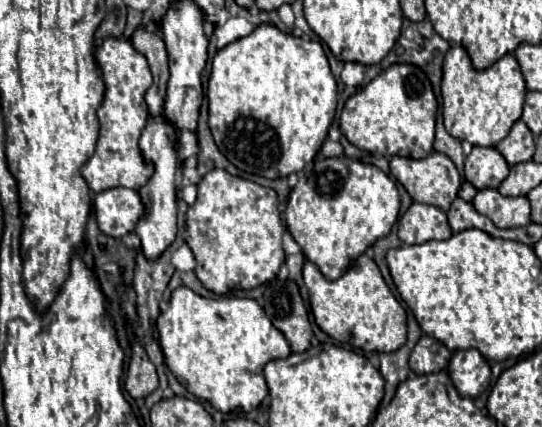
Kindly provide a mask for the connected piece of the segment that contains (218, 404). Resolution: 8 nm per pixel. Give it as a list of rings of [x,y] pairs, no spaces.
[[[178,287],[172,291],[170,305],[164,313],[160,313],[156,321],[160,333],[160,347],[166,357],[168,369],[176,375],[176,379],[198,399],[206,399],[218,411],[252,411],[262,399],[268,395],[268,385],[264,381],[264,365],[272,359],[284,359],[286,351],[290,355],[290,345],[286,347],[286,337],[270,323],[262,307],[250,298],[221,296],[206,298],[194,293],[188,287]]]

